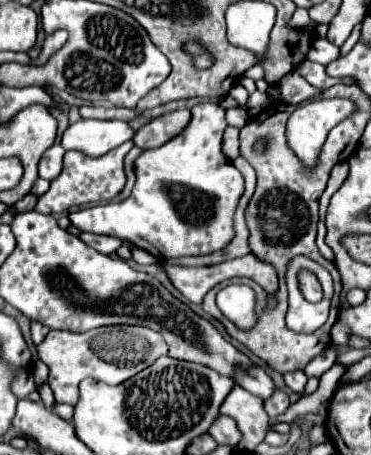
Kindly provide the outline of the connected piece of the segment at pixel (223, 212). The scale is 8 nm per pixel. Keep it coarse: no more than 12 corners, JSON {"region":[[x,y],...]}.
{"region":[[203,102],[135,162],[127,200],[69,214],[159,260],[235,236],[245,180]]}

